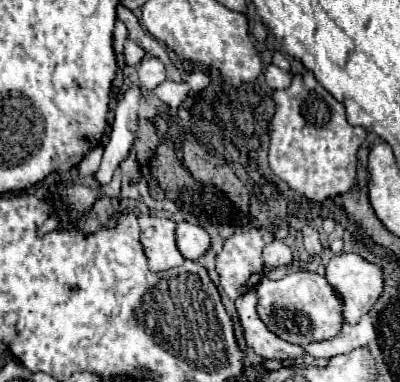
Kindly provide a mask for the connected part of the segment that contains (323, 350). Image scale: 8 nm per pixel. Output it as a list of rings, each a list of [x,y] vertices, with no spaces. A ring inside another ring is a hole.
[[[372,313],[364,315],[356,325],[344,325],[342,335],[334,337],[330,341],[320,341],[320,343],[310,343],[306,347],[308,355],[312,357],[324,357],[332,359],[340,353],[350,353],[356,347],[368,345],[370,352],[376,360],[381,360],[381,349],[376,339],[376,319]]]

